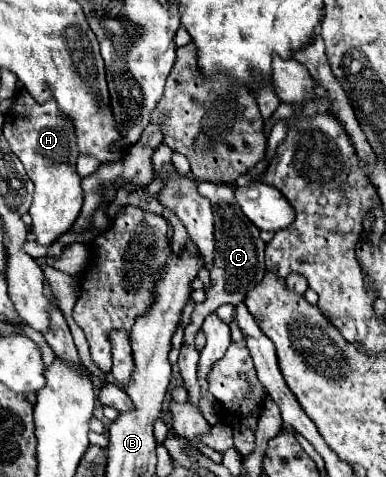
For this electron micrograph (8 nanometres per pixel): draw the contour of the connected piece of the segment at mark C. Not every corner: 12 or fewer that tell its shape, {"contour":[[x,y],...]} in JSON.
{"contour":[[197,185],[215,215],[207,299],[185,327],[179,373],[199,403],[195,335],[207,313],[239,303],[265,273],[265,243],[235,185]]}

